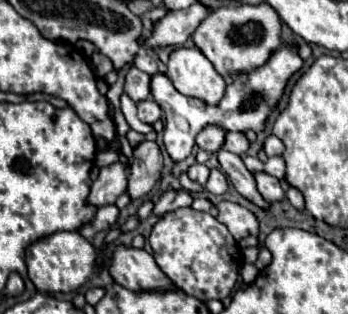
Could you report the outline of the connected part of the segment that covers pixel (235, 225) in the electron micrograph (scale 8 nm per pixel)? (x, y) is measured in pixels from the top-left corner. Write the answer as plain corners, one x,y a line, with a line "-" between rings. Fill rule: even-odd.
220,201
216,207
218,221
228,227
236,241
242,241
248,235
258,235
258,219
252,211
232,201

